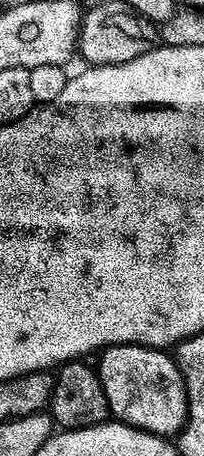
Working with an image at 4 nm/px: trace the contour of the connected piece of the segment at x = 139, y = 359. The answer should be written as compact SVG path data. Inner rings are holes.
M111 345L108 349L100 350L100 357L99 372L103 391L107 395L109 412L116 420L132 425L134 429L141 429L145 433L153 433L157 437L166 439L181 432L187 415L185 380L181 378L177 363L168 352L149 349L145 345Z

